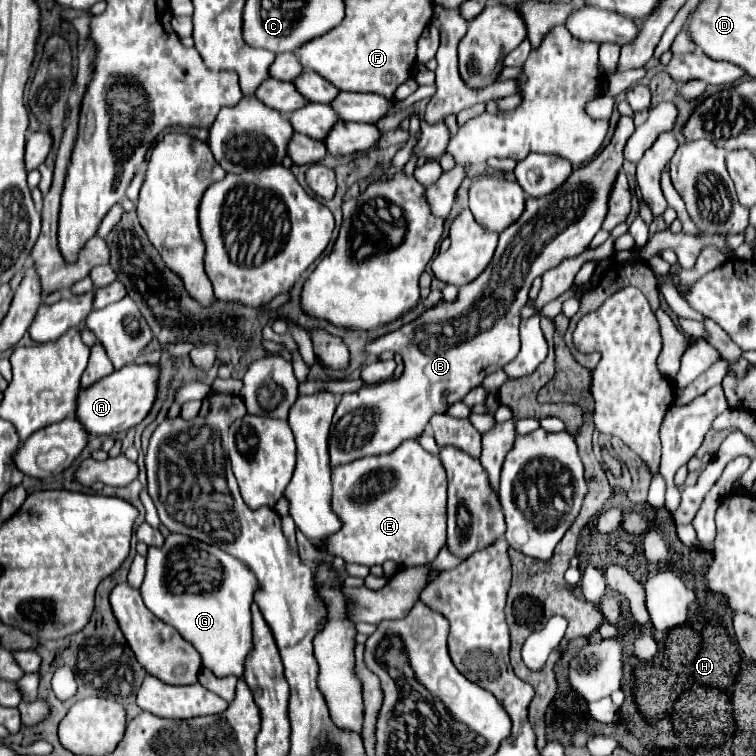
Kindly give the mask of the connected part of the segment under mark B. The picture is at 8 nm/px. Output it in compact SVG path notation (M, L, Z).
M620 116L610 144L590 164L584 164L578 170L574 170L570 178L552 194L544 198L528 198L522 216L500 234L498 248L486 272L482 272L482 276L478 276L474 282L462 286L458 292L458 300L454 300L454 304L438 304L426 310L414 322L402 326L400 330L390 332L366 345L369 356L378 357L387 351L400 354L404 358L404 372L400 378L392 378L374 386L362 386L360 390L344 394L340 398L340 404L332 420L332 438L330 438L332 466L346 464L364 456L390 454L402 442L420 438L420 434L424 432L426 424L434 414L446 414L448 406L460 402L472 388L480 386L488 374L502 370L506 364L510 364L510 360L514 360L514 356L518 356L520 310L522 306L528 304L528 292L534 278L542 276L550 268L556 268L564 258L574 258L584 250L588 250L592 238L600 232L602 222L606 218L608 194L624 162L622 152L632 132L634 132L634 120L630 116Z

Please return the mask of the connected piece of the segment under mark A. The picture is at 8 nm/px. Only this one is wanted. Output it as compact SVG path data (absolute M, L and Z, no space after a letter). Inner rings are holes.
M128 364L98 380L78 396L76 416L94 436L110 436L138 426L150 412L158 396L160 364Z

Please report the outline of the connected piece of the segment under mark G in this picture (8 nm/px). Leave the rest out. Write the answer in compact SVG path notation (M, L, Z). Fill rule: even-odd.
M170 534L166 538L166 544L162 548L150 548L148 560L146 560L146 580L140 586L142 598L146 608L158 616L162 622L176 628L202 656L202 662L208 670L214 672L214 676L236 676L244 678L244 664L246 658L252 652L252 612L250 606L254 602L254 592L258 590L258 582L254 580L254 574L250 568L246 568L240 560L234 560L234 556L228 556L220 548L190 540L182 534ZM178 546L194 546L198 550L206 550L208 554L216 556L222 564L222 580L220 584L206 594L172 594L166 576L168 576L168 556Z

